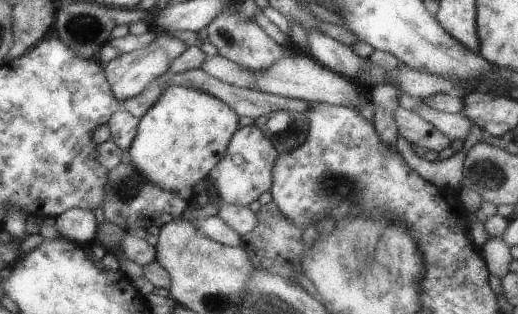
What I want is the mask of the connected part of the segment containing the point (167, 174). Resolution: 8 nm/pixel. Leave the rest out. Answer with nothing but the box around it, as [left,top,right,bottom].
[128,86,239,192]

